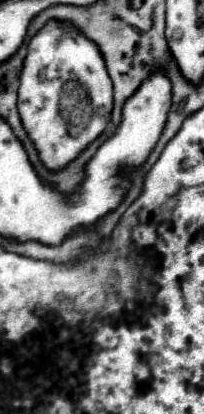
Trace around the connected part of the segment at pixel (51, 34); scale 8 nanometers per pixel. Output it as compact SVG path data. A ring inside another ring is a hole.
M50 20L28 44L28 56L24 60L22 76L20 76L20 90L18 90L18 112L24 124L24 130L28 132L28 138L32 140L34 148L38 150L38 156L42 164L58 172L72 160L76 160L90 142L94 142L110 122L112 114L112 80L106 72L104 58L98 50L98 46L84 38L78 28L74 28L68 22L56 22Z

